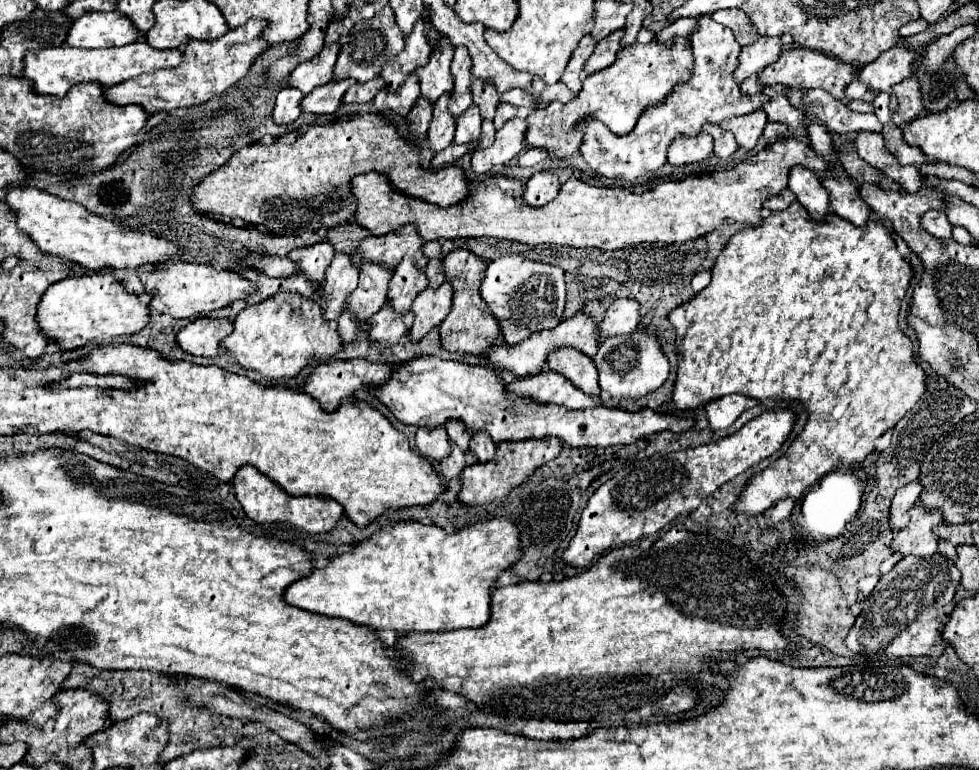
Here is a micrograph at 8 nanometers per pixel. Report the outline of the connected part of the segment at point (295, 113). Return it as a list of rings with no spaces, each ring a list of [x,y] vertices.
[[[283,87],[277,93],[277,103],[273,109],[273,119],[277,125],[291,123],[301,115],[301,97],[305,95],[295,87]]]

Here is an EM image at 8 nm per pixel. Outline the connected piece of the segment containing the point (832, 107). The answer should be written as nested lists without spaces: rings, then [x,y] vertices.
[[[809,89],[805,95],[805,105],[809,115],[817,117],[833,133],[881,133],[881,123],[875,113],[855,113],[825,89]]]

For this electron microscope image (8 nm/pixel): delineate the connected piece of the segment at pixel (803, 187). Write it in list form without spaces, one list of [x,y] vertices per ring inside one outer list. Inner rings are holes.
[[[795,165],[789,171],[789,189],[797,195],[797,201],[811,213],[815,221],[821,221],[829,213],[829,197],[813,171]]]

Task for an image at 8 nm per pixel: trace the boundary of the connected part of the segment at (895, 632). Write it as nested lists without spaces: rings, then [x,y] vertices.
[[[933,553],[933,557],[903,557],[879,579],[873,593],[863,601],[863,611],[857,615],[855,625],[847,635],[847,647],[861,655],[943,655],[945,645],[941,627],[947,621],[945,605],[953,601],[959,581],[959,569],[941,553]]]

